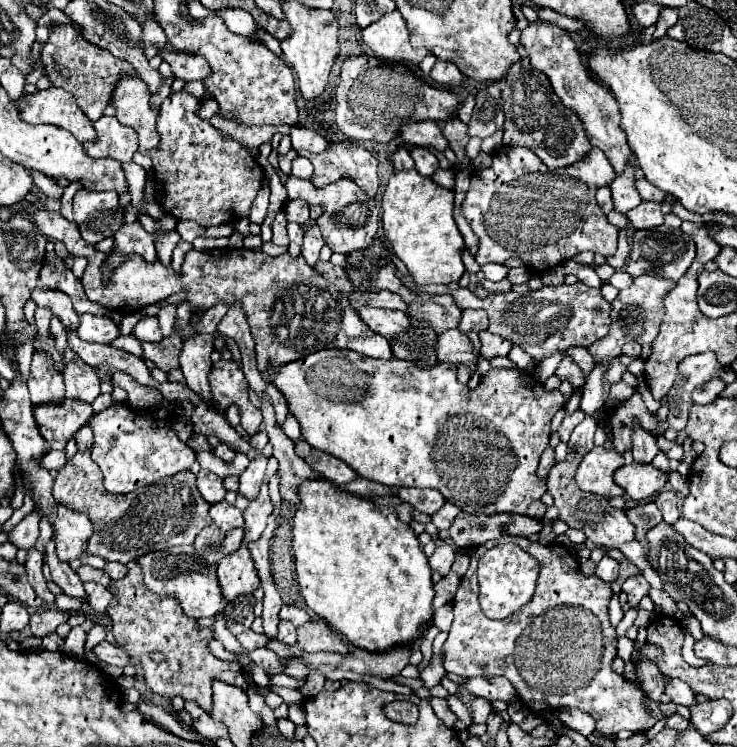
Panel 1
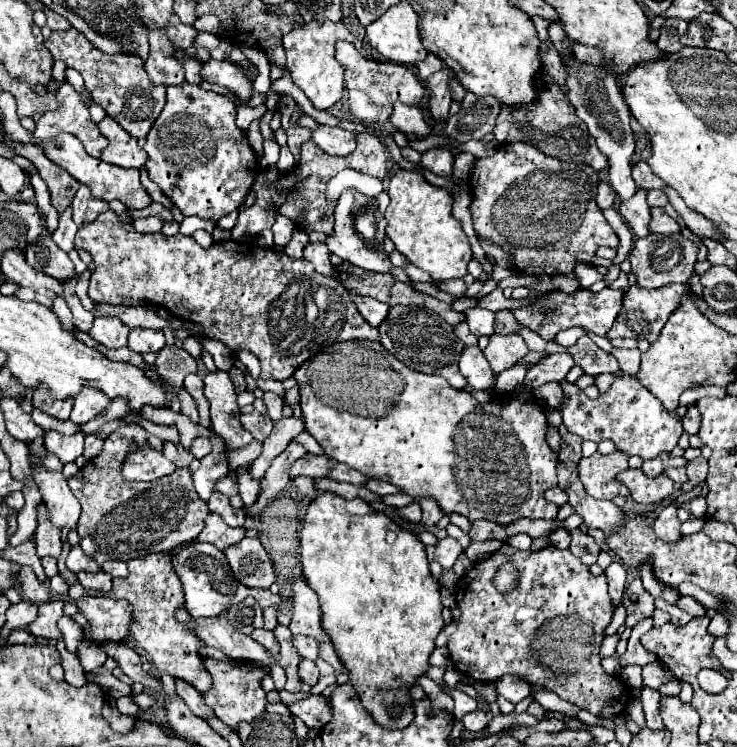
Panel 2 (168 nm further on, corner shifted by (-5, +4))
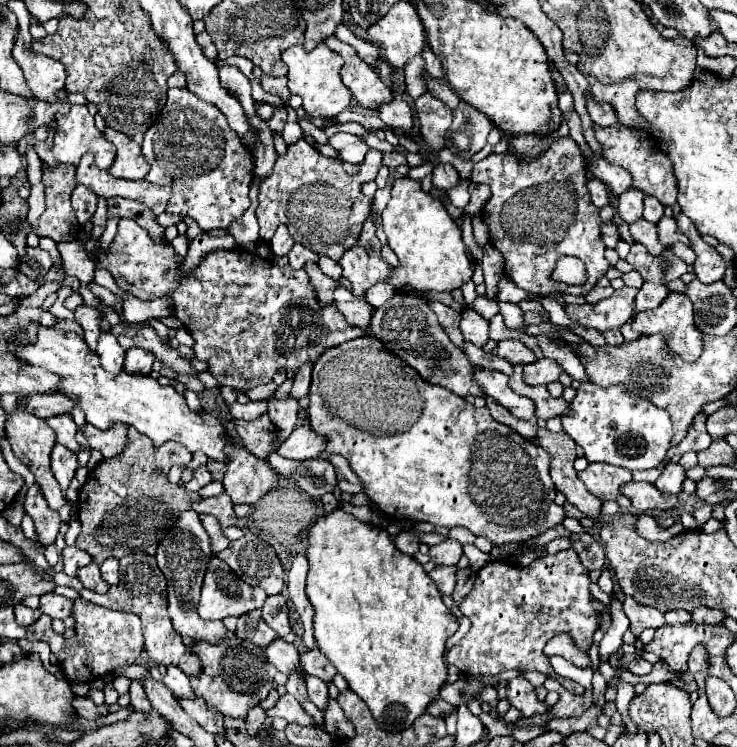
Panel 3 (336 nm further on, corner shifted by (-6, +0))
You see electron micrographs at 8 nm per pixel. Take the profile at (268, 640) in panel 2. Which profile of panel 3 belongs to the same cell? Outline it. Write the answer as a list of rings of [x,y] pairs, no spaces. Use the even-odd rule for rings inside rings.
[[[282,638],[274,640],[268,648],[266,648],[266,656],[268,660],[276,666],[276,670],[290,674],[292,670],[300,670],[300,660],[298,660],[298,650],[294,644],[284,642]]]

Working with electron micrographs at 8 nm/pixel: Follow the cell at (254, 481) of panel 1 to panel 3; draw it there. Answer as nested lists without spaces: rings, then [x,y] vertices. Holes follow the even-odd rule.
[[[288,394],[286,398],[270,398],[268,400],[268,416],[280,428],[276,442],[284,442],[288,434],[296,428],[296,414],[298,414],[298,400]]]

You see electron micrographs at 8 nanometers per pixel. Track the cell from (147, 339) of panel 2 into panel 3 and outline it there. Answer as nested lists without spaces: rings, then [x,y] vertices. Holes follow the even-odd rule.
[[[130,348],[126,354],[124,370],[128,370],[128,374],[150,374],[152,364],[154,364],[152,352],[142,350],[142,348]]]

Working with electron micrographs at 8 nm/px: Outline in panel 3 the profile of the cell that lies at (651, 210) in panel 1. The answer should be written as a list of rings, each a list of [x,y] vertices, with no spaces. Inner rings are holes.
[[[664,216],[664,218],[658,222],[658,236],[660,236],[660,240],[666,242],[668,246],[674,244],[674,242],[682,242],[682,244],[690,246],[688,236],[684,236],[684,234],[680,232],[680,228],[678,228],[676,222],[674,222],[674,218],[666,218],[666,216]]]

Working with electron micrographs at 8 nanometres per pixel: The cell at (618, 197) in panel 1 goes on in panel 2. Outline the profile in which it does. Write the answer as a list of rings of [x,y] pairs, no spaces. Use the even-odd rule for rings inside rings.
[[[639,188],[627,202],[621,202],[621,204],[619,204],[621,216],[623,216],[625,222],[631,226],[631,230],[633,230],[633,234],[635,234],[637,238],[649,234],[647,224],[649,224],[649,220],[651,220],[651,214],[649,214],[649,206],[647,206],[647,202],[645,202],[645,196],[647,196],[647,192]]]

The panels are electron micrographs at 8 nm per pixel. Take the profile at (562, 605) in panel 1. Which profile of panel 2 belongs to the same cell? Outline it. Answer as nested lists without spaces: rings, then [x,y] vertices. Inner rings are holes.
[[[505,542],[489,558],[477,562],[457,582],[455,598],[461,610],[461,620],[447,644],[449,656],[459,672],[471,672],[471,676],[479,682],[495,682],[505,674],[515,674],[531,686],[555,692],[559,698],[579,706],[581,710],[613,720],[627,710],[631,688],[619,676],[607,674],[601,666],[599,648],[605,638],[605,628],[613,616],[613,602],[607,588],[605,574],[593,576],[589,568],[569,550],[559,550],[555,546],[547,546],[543,550],[517,550]],[[509,560],[517,564],[521,578],[519,588],[513,594],[503,596],[491,586],[491,578],[495,570]]]

